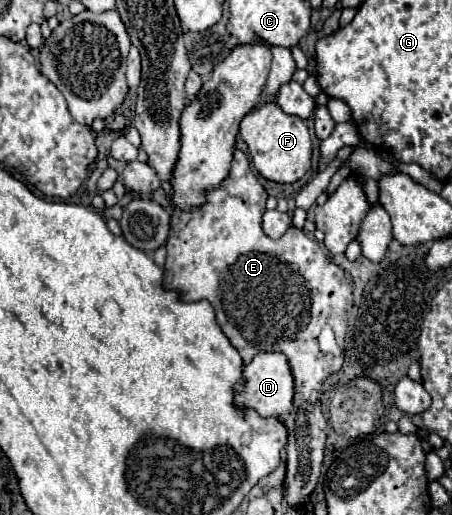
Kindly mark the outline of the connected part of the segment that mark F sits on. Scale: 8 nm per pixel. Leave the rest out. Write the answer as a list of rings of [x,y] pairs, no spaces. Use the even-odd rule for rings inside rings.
[[[267,103],[259,109],[247,113],[241,121],[241,137],[249,147],[251,161],[261,177],[275,183],[295,183],[311,167],[313,143],[307,125],[295,117],[281,111],[277,103]]]

